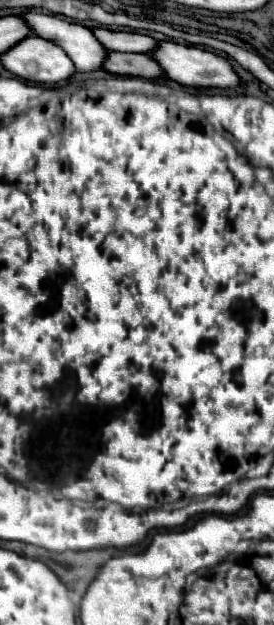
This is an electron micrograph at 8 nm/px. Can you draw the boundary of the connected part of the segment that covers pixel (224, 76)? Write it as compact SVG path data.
M161 41L161 51L151 55L153 59L157 59L157 63L163 65L165 73L169 75L169 79L177 81L179 85L185 87L195 87L195 89L235 89L241 87L241 77L235 73L235 69L231 67L231 63L225 57L219 57L211 51L203 51L199 47L191 47L191 45L179 45L179 43L171 43L171 41Z

